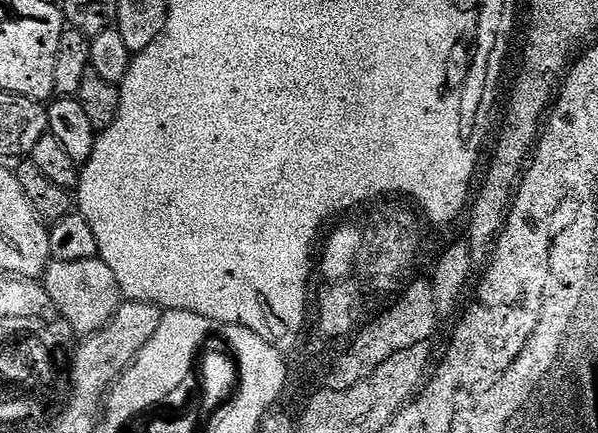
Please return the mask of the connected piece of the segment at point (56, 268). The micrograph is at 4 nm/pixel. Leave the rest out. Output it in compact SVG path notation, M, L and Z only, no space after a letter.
M99 257L72 262L52 261L41 278L41 285L47 289L51 303L79 336L98 334L110 323L121 305L117 276Z

